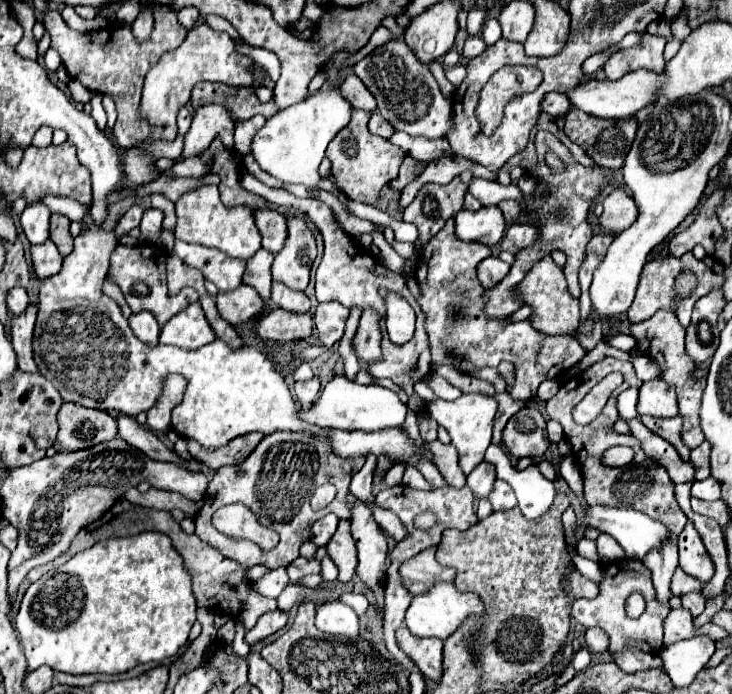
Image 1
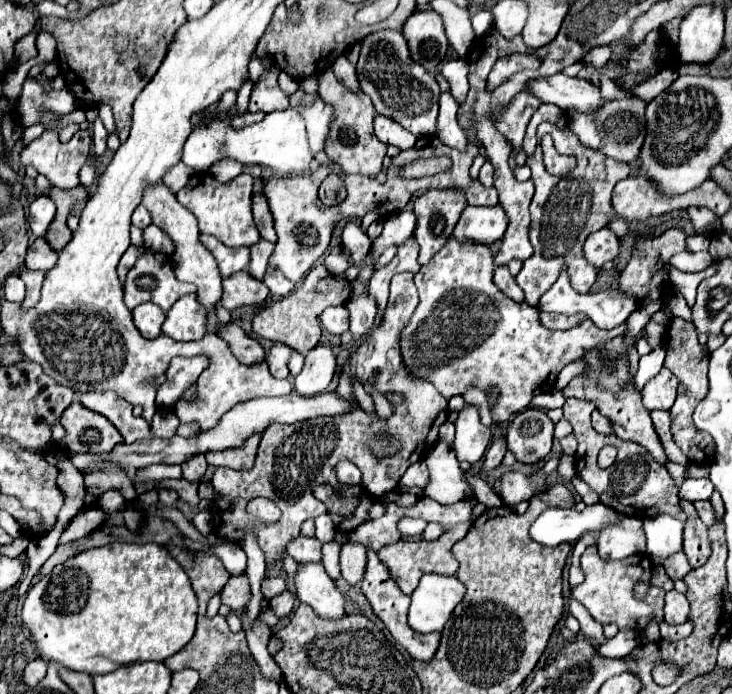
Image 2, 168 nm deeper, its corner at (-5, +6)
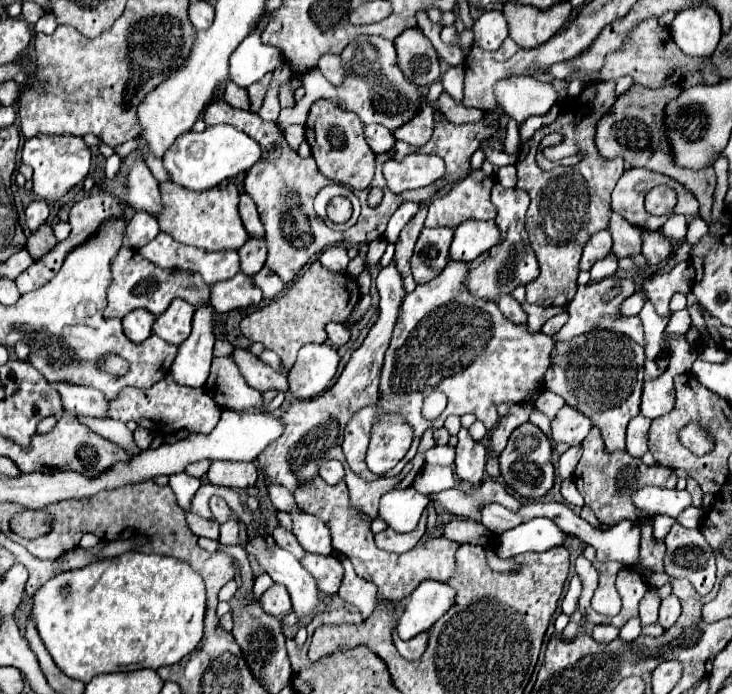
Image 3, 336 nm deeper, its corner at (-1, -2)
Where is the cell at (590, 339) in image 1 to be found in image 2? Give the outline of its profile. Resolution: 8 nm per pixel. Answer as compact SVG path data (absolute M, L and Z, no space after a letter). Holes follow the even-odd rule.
M602 228L588 236L584 244L584 254L590 264L594 264L598 270L602 270L602 264L608 260L614 260L620 252L620 240L610 228Z

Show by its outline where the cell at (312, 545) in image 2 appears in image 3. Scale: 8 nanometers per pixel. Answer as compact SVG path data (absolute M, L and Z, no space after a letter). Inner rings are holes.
M276 526L276 528L274 528L274 532L272 532L272 536L274 536L274 540L276 540L276 544L278 544L280 548L284 548L284 550L292 552L298 560L300 560L300 558L304 558L306 550L300 546L300 542L296 540L296 536L294 536L292 532L286 532L284 528Z

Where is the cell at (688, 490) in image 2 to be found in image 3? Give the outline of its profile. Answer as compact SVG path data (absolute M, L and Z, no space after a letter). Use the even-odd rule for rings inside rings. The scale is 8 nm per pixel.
M642 488L634 496L634 504L648 514L668 514L672 518L680 516L684 508L692 506L692 496L688 490L666 490L666 488Z

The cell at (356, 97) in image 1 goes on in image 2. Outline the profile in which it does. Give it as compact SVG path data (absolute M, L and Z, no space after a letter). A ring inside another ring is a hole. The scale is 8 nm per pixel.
M344 54L336 58L336 62L332 64L332 72L336 74L336 78L338 78L346 88L350 88L350 90L354 90L354 92L360 92L360 84L358 84L358 80L356 80L356 68L354 68L354 64L348 62L348 58L346 58Z

